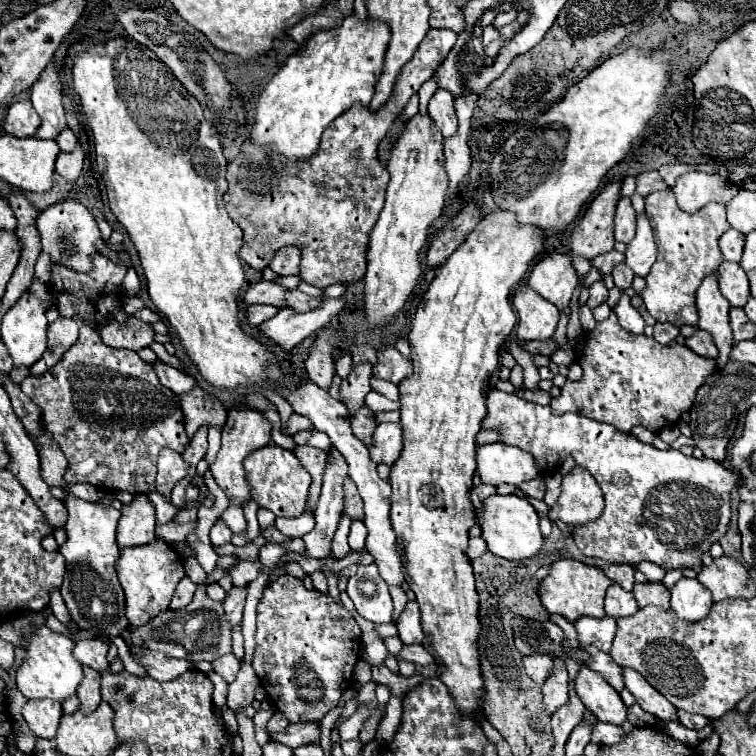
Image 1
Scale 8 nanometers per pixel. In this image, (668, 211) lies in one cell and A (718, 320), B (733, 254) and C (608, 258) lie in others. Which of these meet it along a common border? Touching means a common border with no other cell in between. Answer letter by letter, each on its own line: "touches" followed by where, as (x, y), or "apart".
A: touches (695, 297)
B: touches (719, 245)
C: apart

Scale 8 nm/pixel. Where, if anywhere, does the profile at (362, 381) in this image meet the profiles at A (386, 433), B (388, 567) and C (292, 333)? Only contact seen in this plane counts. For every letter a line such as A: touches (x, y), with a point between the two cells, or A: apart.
A: apart
B: touches (345, 406)
C: apart

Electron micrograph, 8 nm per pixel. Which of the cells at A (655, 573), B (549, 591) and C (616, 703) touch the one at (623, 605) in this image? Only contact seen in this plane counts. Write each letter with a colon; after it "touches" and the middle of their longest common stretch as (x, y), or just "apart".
A: apart
B: touches (604, 598)
C: apart

